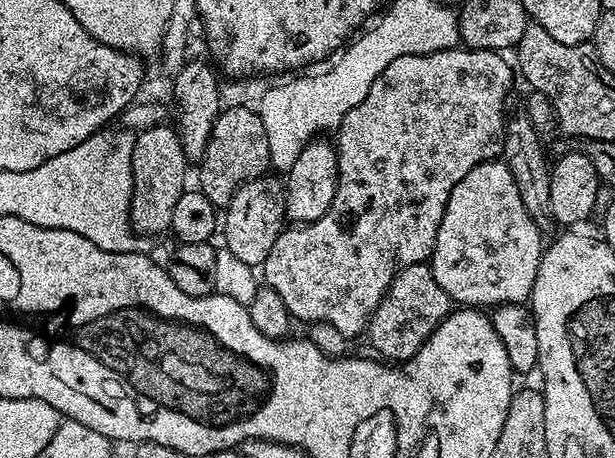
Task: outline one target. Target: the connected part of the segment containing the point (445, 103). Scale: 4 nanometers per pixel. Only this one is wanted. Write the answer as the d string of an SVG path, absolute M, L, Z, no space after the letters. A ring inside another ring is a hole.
M456 46L433 54L393 58L393 62L389 62L389 66L381 70L373 86L369 86L369 94L365 94L362 102L357 102L357 106L353 106L349 114L345 114L337 129L339 137L334 137L333 140L339 167L339 181L337 194L333 194L333 206L329 206L329 210L317 222L284 227L277 242L273 242L273 250L269 250L269 258L265 258L265 262L261 265L261 276L263 272L265 279L263 276L262 279L265 284L281 296L290 315L296 321L319 320L324 312L324 322L329 327L336 328L341 335L362 337L366 333L367 323L371 321L371 316L377 310L383 295L389 290L395 275L402 268L430 261L431 251L437 242L437 230L441 226L449 194L453 194L453 186L457 186L457 182L461 182L461 178L465 178L465 174L469 174L473 166L496 159L502 153L505 113L508 111L507 95L511 92L511 68L502 58L498 51L472 50L466 46Z

